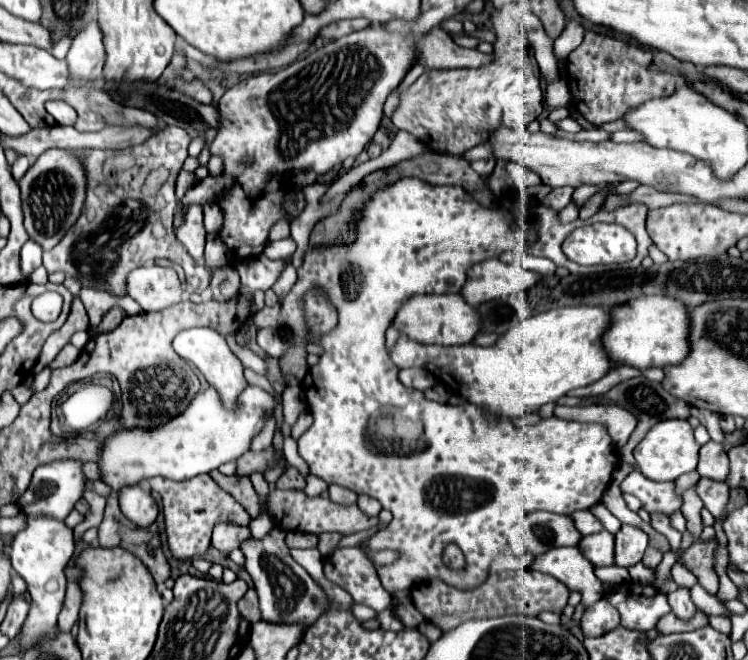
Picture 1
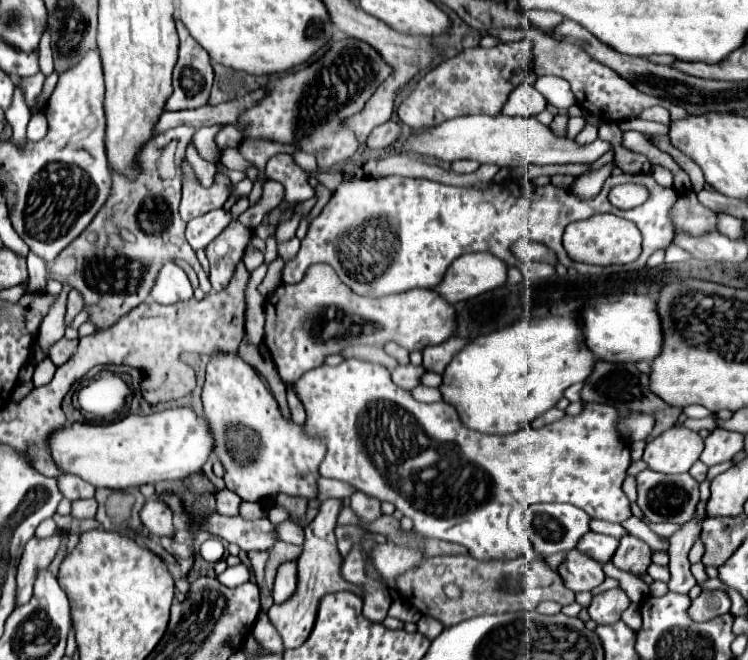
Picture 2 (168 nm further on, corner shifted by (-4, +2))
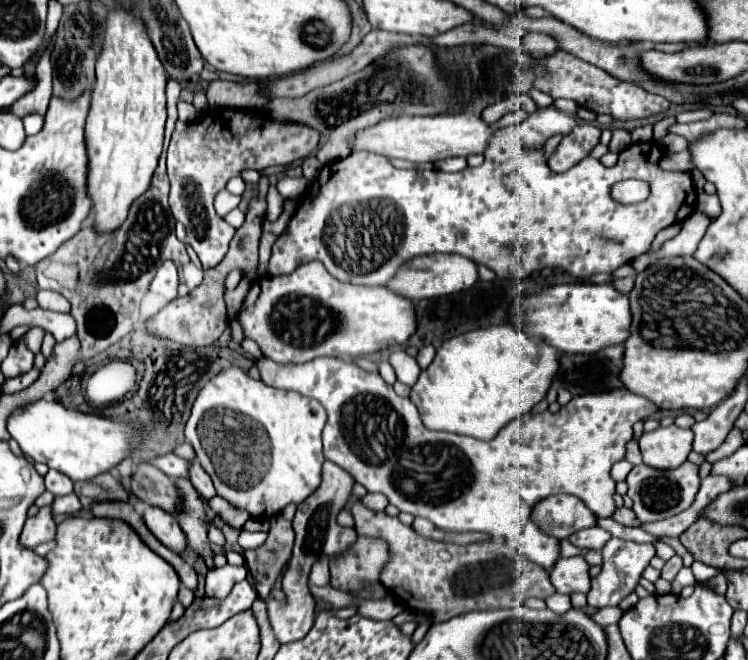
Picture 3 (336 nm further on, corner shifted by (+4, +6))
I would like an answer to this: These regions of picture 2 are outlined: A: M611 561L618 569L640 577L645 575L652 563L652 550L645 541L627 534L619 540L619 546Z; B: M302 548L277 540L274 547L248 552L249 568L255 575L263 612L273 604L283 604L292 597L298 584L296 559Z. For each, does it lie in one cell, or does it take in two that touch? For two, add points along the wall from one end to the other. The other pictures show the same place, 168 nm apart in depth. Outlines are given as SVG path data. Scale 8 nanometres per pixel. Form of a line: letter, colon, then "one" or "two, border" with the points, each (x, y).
A: one
B: two, border (295, 561), (284, 561), (276, 569), (271, 590), (271, 599), (274, 603)

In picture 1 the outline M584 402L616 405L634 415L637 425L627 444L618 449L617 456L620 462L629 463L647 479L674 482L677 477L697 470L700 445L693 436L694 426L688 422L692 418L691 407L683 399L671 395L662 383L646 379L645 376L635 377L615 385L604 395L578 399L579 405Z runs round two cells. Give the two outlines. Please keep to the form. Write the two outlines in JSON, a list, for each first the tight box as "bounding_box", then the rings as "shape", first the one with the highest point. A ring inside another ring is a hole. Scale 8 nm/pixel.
[{"bounding_box":[578,376,692,470],"shape":[[[645,376],[635,377],[633,379],[629,379],[628,381],[622,381],[619,385],[615,385],[611,391],[604,393],[604,395],[578,399],[579,405],[583,405],[584,402],[616,405],[629,411],[629,413],[634,415],[635,419],[637,419],[637,425],[635,426],[633,433],[631,433],[627,444],[617,451],[619,461],[629,463],[629,465],[633,466],[634,470],[638,470],[638,466],[636,464],[633,451],[635,447],[637,447],[638,443],[645,438],[646,433],[651,430],[651,427],[654,427],[657,423],[659,423],[659,421],[663,421],[663,419],[676,418],[688,420],[692,418],[690,413],[691,407],[688,403],[684,402],[683,399],[675,398],[675,395],[671,395],[671,393],[663,388],[662,383],[646,379]]]},{"bounding_box":[633,419,700,482],"shape":[[[663,419],[646,433],[633,453],[641,472],[647,479],[658,482],[674,482],[683,474],[697,470],[700,445],[695,440],[694,426],[685,419]]]}]

